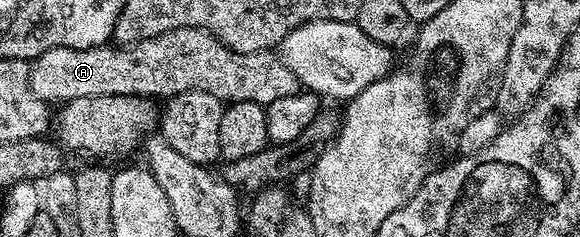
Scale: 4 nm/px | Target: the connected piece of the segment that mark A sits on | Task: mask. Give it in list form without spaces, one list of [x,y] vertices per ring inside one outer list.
[[[180,31],[166,32],[164,36],[147,38],[137,44],[128,46],[102,46],[99,48],[52,48],[32,61],[29,69],[29,85],[35,95],[41,100],[60,106],[66,100],[75,98],[99,98],[100,96],[148,96],[150,98],[165,98],[178,96],[181,92],[210,92],[216,96],[224,95],[230,101],[251,100],[261,98],[268,90],[269,80],[273,72],[257,60],[253,68],[249,65],[250,57],[240,52],[230,52],[229,47],[220,40],[208,34],[189,34],[185,40],[185,48],[181,48]]]

